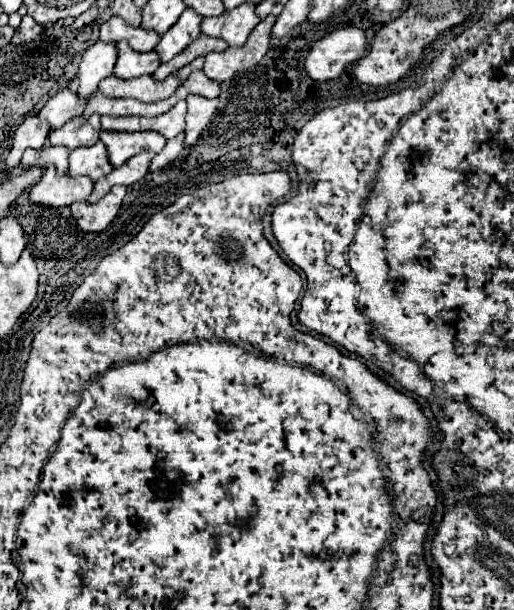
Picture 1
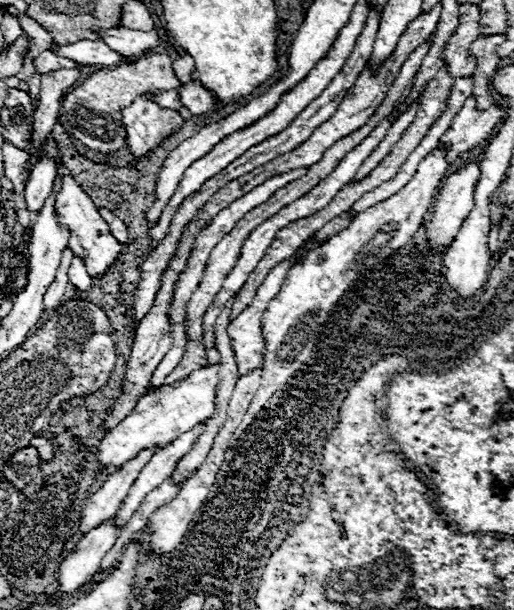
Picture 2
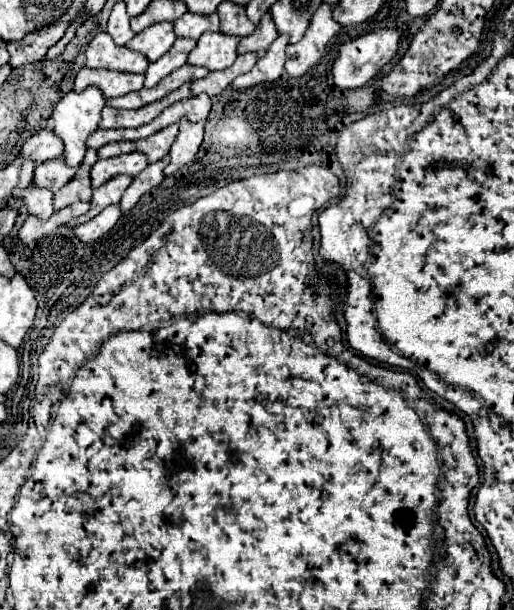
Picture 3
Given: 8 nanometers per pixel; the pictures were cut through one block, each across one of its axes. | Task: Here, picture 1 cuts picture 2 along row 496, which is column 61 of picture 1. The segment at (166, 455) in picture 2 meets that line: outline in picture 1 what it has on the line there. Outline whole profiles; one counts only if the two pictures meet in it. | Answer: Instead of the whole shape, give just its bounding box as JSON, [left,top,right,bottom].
[48,114,100,150]

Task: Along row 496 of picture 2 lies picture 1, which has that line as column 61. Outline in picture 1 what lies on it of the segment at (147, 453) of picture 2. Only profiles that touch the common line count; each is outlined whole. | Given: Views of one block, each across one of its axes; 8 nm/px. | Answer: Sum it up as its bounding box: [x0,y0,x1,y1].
[40,88,86,128]

